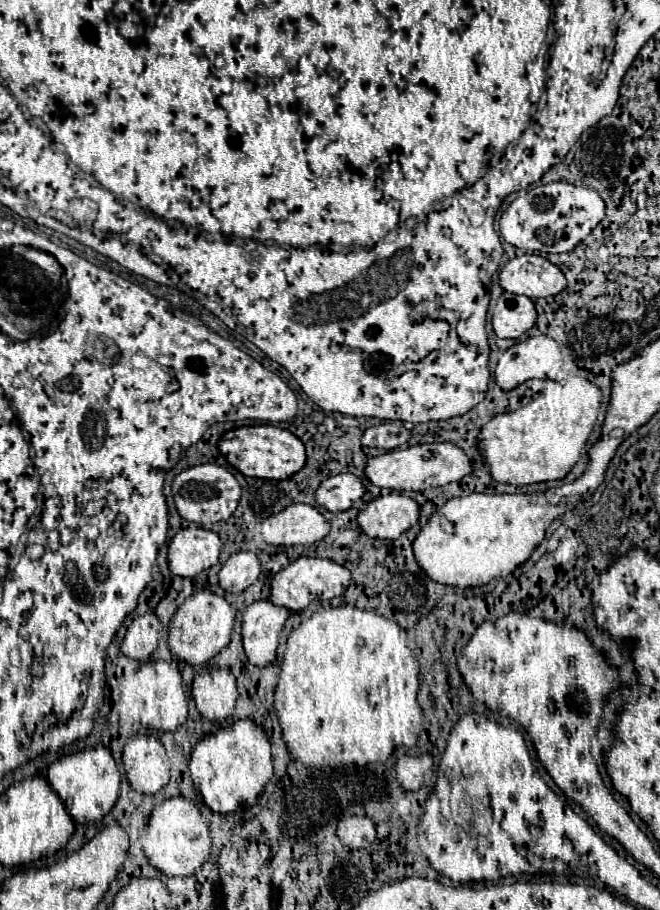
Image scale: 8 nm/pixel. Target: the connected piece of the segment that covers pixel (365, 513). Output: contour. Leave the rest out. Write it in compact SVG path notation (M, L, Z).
M390 492L368 502L360 514L358 524L370 538L396 540L402 532L414 526L418 520L418 504L410 494Z

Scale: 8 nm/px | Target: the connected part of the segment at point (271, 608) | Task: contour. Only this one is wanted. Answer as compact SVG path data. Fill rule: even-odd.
M258 600L244 610L242 642L250 664L268 666L274 660L278 636L286 618L288 610L270 600Z

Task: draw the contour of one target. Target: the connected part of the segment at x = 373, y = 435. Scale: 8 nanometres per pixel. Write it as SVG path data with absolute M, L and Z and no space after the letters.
M382 422L378 426L372 426L364 432L362 444L382 450L394 450L408 442L410 432L400 422Z

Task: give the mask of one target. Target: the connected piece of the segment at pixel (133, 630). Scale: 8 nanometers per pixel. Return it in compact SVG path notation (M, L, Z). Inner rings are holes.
M152 612L136 616L130 622L122 642L124 654L134 660L148 660L150 654L156 650L158 634L160 634L160 620Z

